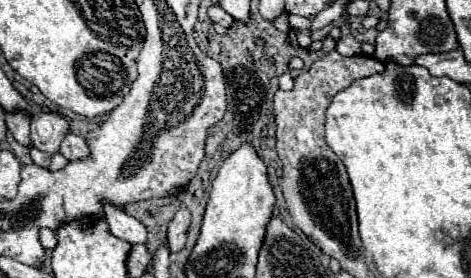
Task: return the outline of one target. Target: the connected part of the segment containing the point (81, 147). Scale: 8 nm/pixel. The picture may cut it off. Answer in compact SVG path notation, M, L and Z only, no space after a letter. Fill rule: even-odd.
M68 133L60 145L60 153L68 159L68 161L74 161L74 159L84 159L88 157L88 145L82 137L74 135L74 133Z

